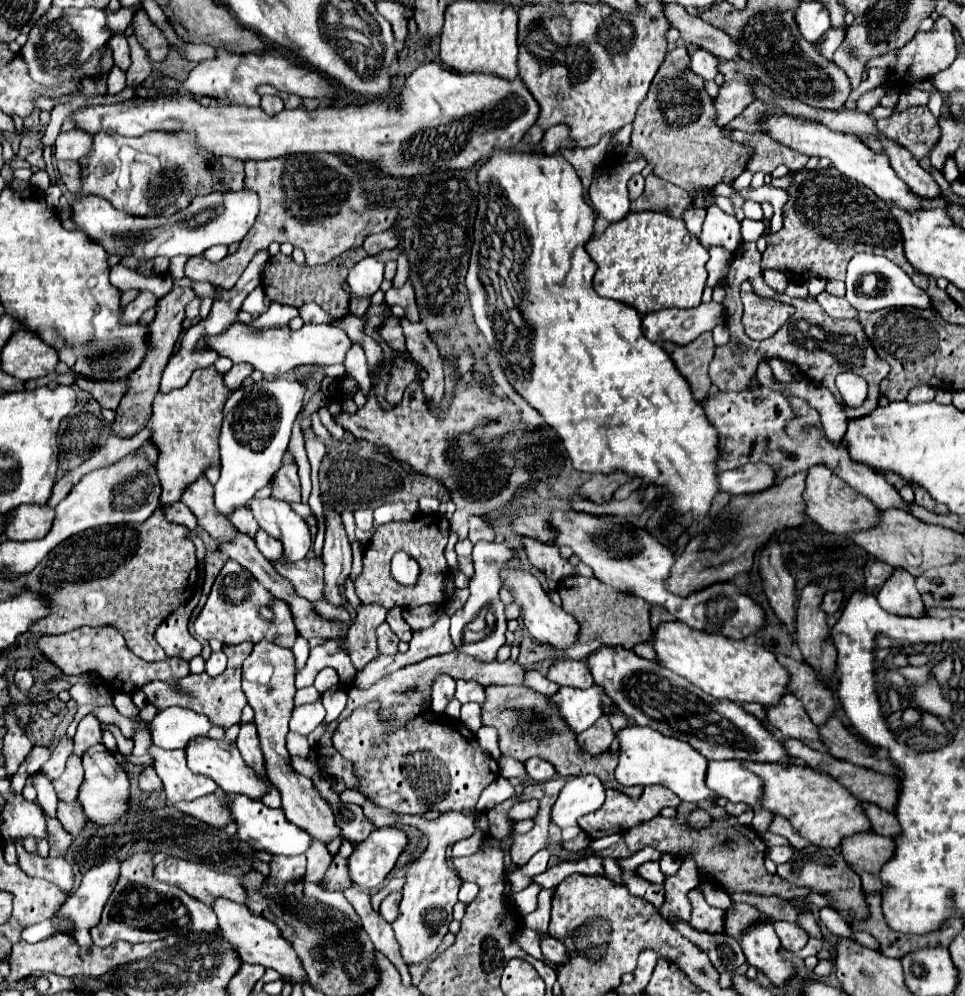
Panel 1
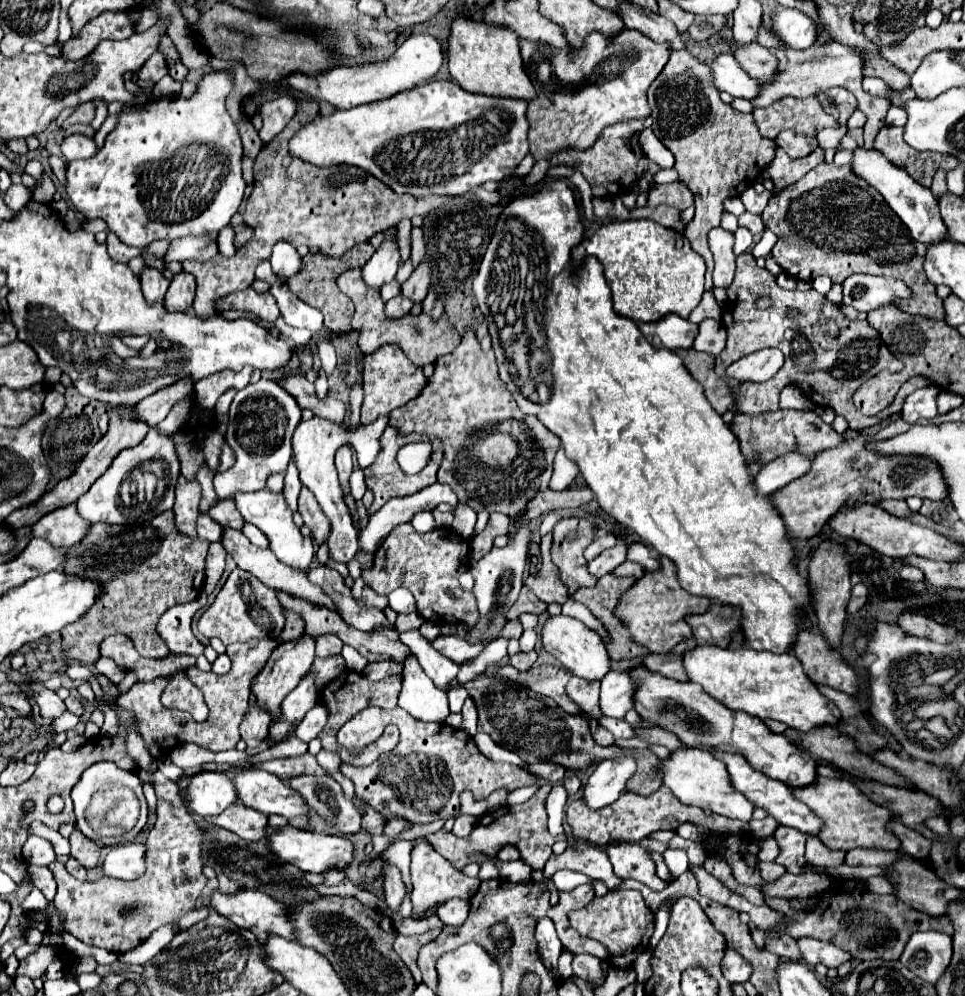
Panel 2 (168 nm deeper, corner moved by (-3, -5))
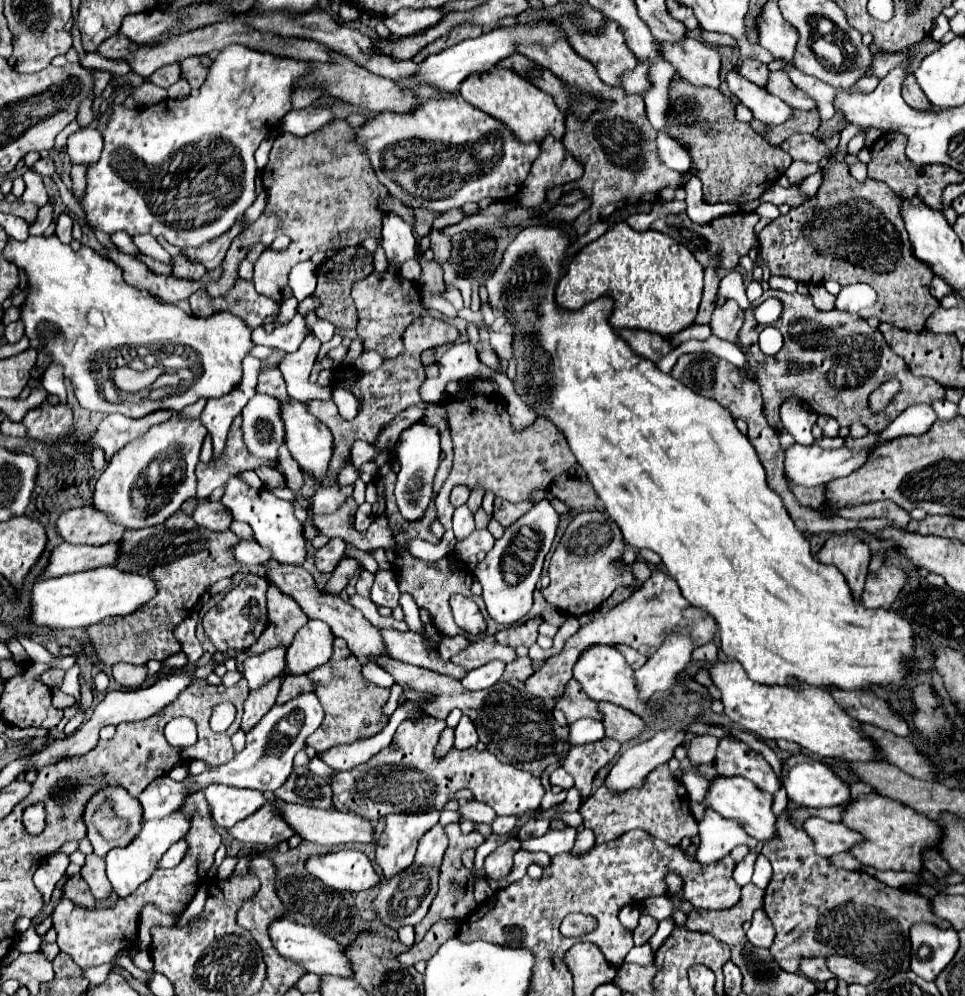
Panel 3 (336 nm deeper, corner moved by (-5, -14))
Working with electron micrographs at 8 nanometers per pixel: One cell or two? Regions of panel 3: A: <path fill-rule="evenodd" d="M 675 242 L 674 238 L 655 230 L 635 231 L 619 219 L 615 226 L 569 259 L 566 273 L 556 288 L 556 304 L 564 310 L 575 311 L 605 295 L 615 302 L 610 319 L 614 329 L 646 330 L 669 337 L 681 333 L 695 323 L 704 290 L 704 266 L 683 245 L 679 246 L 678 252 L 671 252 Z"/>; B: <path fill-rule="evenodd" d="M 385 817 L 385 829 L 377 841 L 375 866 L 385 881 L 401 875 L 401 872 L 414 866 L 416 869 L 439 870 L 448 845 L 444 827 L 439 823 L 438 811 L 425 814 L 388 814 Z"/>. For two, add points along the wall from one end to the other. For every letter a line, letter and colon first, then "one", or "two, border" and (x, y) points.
A: one
B: two, border (438, 823), (433, 825), (418, 840), (413, 856), (413, 865)

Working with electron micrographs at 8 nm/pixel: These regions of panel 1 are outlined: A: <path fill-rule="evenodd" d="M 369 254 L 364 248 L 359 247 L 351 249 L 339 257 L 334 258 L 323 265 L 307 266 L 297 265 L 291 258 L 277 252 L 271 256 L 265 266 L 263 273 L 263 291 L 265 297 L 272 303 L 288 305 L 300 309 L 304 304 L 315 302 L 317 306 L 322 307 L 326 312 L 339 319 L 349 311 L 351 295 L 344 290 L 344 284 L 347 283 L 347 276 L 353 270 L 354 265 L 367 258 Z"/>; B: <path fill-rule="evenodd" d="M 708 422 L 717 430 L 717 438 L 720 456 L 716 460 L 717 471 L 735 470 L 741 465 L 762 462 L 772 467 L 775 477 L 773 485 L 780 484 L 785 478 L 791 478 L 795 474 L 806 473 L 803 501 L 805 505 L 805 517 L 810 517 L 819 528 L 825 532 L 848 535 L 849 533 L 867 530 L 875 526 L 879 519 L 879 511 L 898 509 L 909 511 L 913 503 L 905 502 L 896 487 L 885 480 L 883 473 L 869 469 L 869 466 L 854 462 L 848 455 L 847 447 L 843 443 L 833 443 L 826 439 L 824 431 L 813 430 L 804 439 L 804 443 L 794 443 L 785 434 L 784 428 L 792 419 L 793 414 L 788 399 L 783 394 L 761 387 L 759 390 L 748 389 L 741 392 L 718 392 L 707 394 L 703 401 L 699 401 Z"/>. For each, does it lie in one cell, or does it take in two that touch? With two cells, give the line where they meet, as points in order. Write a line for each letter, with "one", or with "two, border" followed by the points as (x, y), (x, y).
A: one
B: two, border (806, 473), (813, 465), (825, 465), (855, 491), (864, 495), (878, 511)

